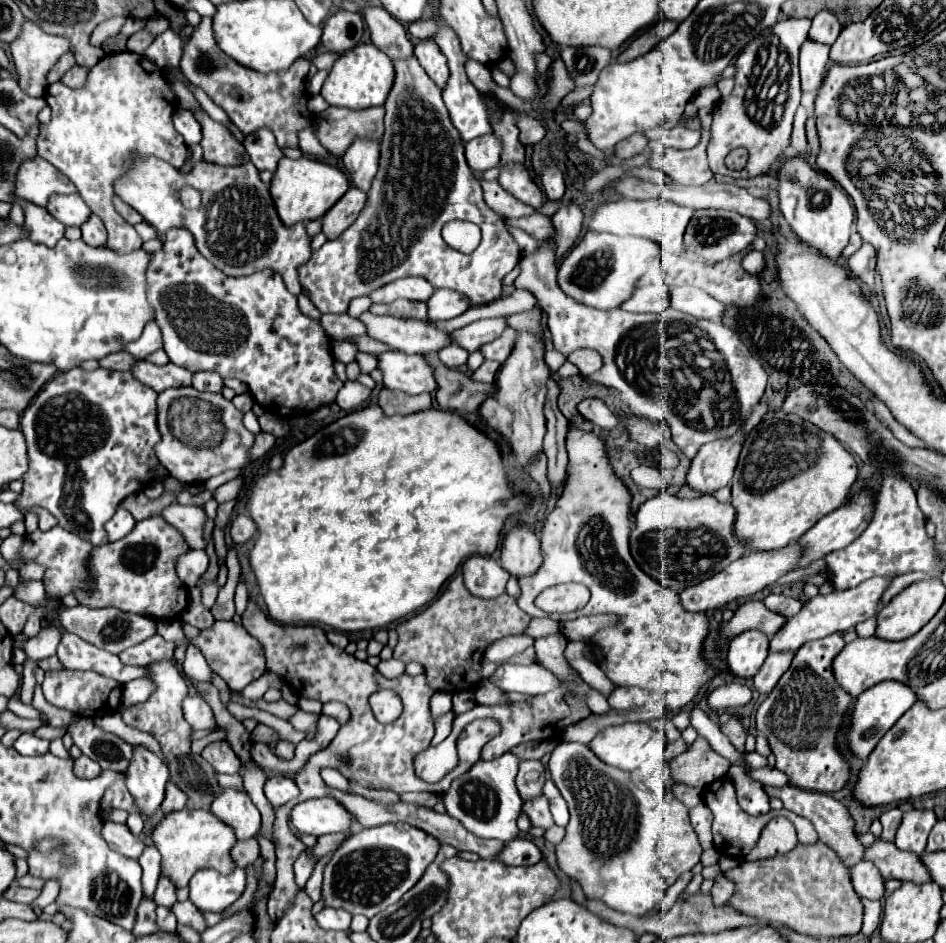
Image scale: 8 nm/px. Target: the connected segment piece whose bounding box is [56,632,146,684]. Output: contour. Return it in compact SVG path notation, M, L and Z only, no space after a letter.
M62 632L56 654L66 668L92 670L92 672L104 674L106 678L112 678L120 684L126 684L126 682L146 674L146 668L124 666L124 664L120 664L118 656L104 652L104 650L84 642L76 634L70 634L70 632Z

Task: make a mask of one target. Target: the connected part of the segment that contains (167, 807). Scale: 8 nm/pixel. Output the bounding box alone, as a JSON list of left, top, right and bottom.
[160,780,188,814]

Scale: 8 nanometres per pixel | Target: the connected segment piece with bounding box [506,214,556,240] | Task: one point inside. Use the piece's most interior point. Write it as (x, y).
(541, 227)

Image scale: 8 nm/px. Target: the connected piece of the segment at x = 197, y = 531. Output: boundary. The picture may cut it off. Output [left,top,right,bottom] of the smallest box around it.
[160,504,206,548]

